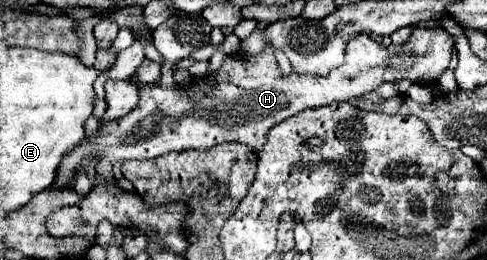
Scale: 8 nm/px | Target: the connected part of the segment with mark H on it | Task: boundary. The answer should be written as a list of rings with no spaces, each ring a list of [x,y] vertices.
[[[425,29],[413,31],[411,39],[403,45],[383,47],[369,35],[357,35],[355,59],[333,69],[329,75],[281,75],[273,49],[263,49],[259,55],[233,59],[229,57],[223,67],[209,75],[213,83],[213,95],[203,95],[193,103],[191,95],[179,87],[161,89],[159,85],[143,85],[139,89],[137,107],[117,121],[101,123],[95,135],[85,137],[75,149],[67,151],[59,163],[57,177],[51,189],[71,187],[71,177],[77,169],[85,167],[91,159],[99,163],[123,163],[127,159],[155,159],[165,153],[185,151],[185,149],[209,149],[217,143],[237,141],[251,147],[255,153],[267,141],[267,133],[273,125],[285,121],[287,117],[311,109],[329,105],[331,101],[349,101],[361,97],[381,83],[411,79],[413,83],[433,85],[439,75],[449,67],[449,59],[455,49],[455,39],[445,29]]]

